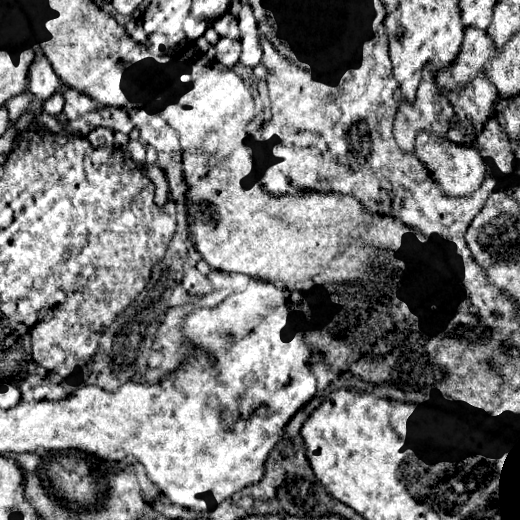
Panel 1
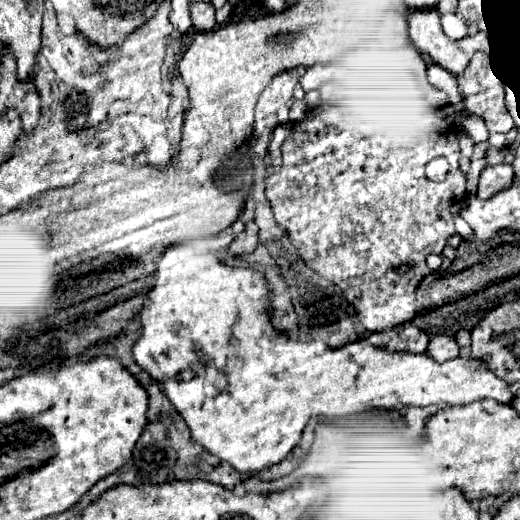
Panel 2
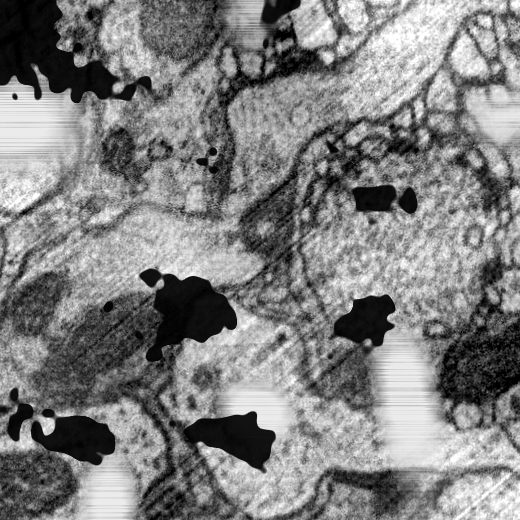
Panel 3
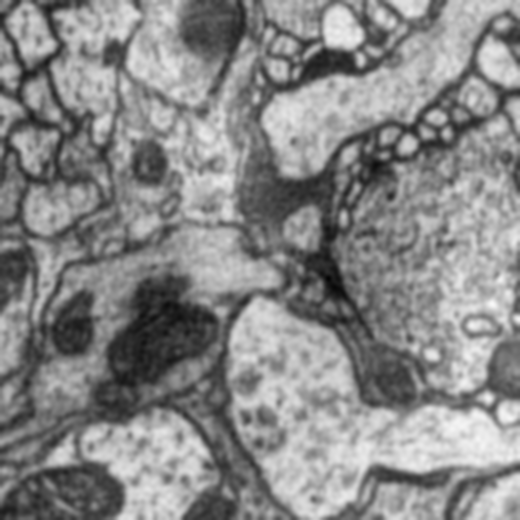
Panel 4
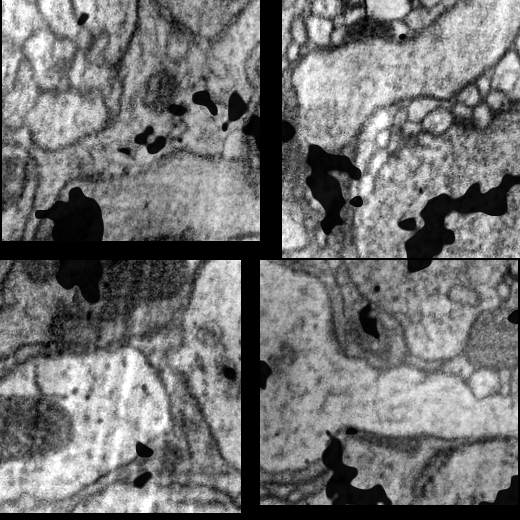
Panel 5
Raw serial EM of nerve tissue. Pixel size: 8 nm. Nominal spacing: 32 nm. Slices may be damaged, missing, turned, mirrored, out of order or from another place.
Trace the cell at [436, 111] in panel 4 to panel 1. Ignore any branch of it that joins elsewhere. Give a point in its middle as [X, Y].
[76, 104]

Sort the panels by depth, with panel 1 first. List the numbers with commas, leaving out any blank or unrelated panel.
1, 2, 3, 5, 4

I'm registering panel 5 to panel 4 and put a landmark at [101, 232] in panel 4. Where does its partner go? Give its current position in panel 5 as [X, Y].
[104, 154]

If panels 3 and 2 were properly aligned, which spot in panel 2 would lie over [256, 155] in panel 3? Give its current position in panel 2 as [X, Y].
[215, 105]

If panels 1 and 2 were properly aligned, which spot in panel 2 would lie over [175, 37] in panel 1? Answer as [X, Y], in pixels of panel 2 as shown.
[254, 0]

